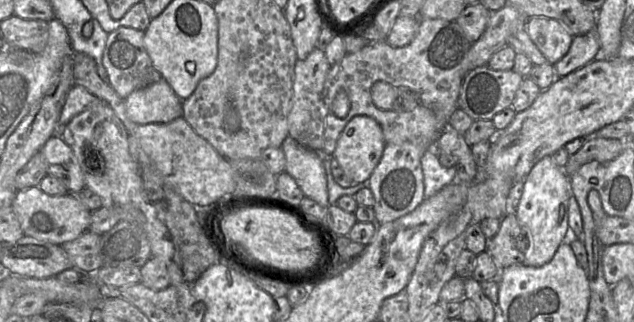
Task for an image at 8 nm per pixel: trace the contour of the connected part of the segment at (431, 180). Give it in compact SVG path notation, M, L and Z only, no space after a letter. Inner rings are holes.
M428 149L421 158L424 181L424 197L429 198L443 187L454 182L456 167L446 168L439 162L439 153L435 149Z

